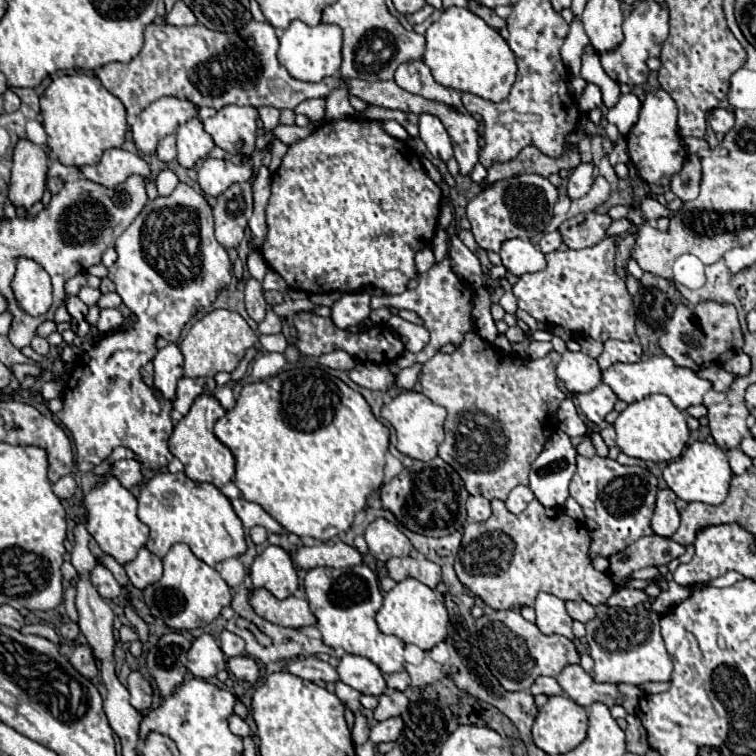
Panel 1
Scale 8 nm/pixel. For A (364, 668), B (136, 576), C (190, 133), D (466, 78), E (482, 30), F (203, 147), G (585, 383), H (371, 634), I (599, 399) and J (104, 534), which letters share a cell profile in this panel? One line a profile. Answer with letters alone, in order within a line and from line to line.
A
B
C F
D E
G
H
I
J

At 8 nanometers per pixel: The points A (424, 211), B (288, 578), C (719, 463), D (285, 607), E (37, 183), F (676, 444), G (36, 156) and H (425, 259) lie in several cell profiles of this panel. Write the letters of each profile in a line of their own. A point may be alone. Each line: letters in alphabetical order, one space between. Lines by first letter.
A
B
C
D
E G
F
H

